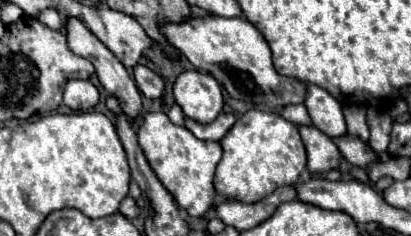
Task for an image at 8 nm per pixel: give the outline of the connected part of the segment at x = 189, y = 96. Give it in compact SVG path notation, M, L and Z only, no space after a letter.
M185 70L173 84L173 98L183 108L185 116L209 124L223 110L223 94L219 82L199 70Z

